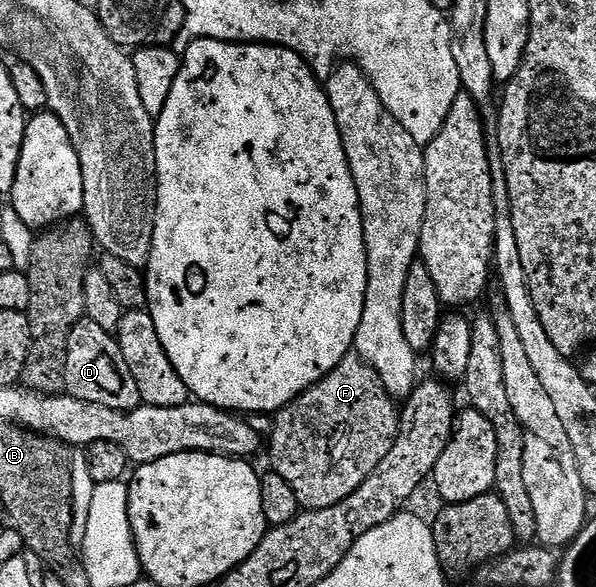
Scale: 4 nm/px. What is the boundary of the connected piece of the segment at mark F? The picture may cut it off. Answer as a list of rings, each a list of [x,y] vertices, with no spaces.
[[[350,353],[346,359],[339,361],[331,373],[327,373],[311,389],[307,389],[295,401],[291,401],[272,416],[273,432],[267,435],[267,451],[271,470],[279,473],[287,485],[291,485],[295,493],[295,501],[306,511],[331,509],[331,505],[339,505],[339,501],[347,501],[371,473],[375,473],[375,465],[391,453],[391,445],[397,436],[399,407],[383,389],[383,381],[358,357]]]

